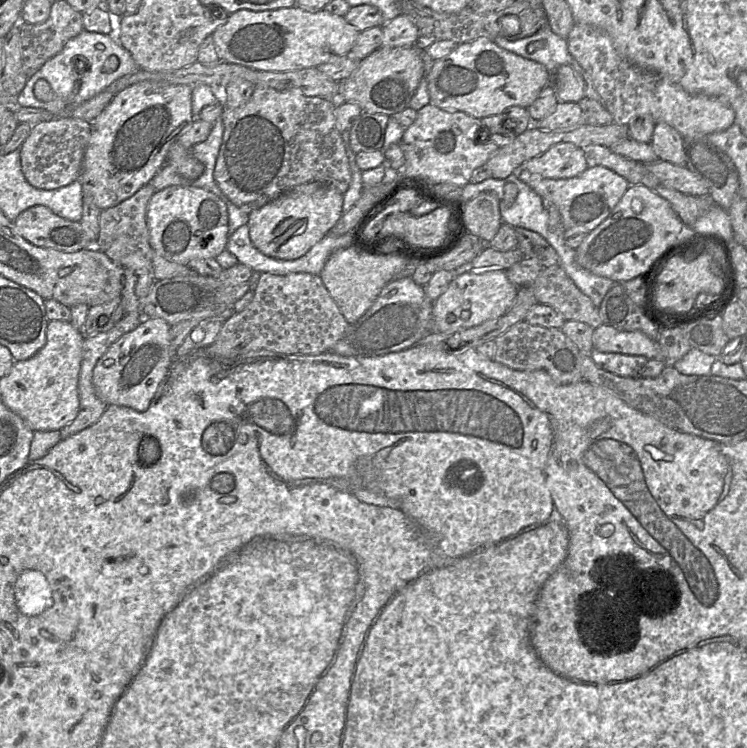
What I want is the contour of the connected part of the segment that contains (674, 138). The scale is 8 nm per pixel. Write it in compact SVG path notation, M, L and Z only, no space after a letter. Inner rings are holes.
M656 123L651 144L658 159L685 165L684 137L671 125Z

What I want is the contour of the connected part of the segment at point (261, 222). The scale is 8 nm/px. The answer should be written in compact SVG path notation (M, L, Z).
M320 182L300 184L252 211L247 222L252 244L263 254L294 260L303 256L342 216L343 194Z

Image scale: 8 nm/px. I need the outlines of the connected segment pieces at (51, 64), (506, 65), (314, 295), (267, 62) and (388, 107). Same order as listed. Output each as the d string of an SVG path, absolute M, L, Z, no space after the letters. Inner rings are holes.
M82 30L77 36L70 39L58 54L47 60L34 75L27 79L23 90L15 98L15 104L18 107L43 109L55 118L66 117L66 115L71 115L71 111L76 106L96 96L115 80L132 74L138 69L129 51L109 34ZM110 56L116 56L119 65L112 72L104 72L104 63ZM40 79L44 79L49 83L51 89L58 96L57 99L42 102L35 97L33 93L34 85Z
M487 38L457 45L447 56L433 62L428 75L430 104L479 119L501 114L512 106L527 109L550 84L551 73L545 66L507 51Z
M261 272L251 302L223 323L207 350L225 360L244 358L260 350L317 355L331 349L343 337L348 325L319 275Z
M293 6L264 11L238 10L213 32L212 38L220 61L258 71L285 72L317 67L347 55L359 33L344 16L324 9L309 11Z
M381 46L360 61L359 66L345 80L339 82L338 99L357 103L368 113L388 116L408 107L424 73L422 52L416 46Z

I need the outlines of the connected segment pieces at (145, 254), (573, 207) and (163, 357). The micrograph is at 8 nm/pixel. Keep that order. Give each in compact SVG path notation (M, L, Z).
M147 183L131 197L116 206L102 210L99 217L99 234L94 246L123 268L147 268L155 280L196 273L188 265L179 264L162 257L151 247L146 211L154 192L151 183Z
M589 165L580 175L567 179L543 178L528 170L521 170L520 167L513 173L542 198L547 198L556 205L565 231L570 228L580 229L584 233L593 231L611 214L630 187L630 183L624 177L600 165Z
M143 318L134 330L108 347L93 369L93 385L102 401L138 412L148 409L171 365L170 327L161 318Z

